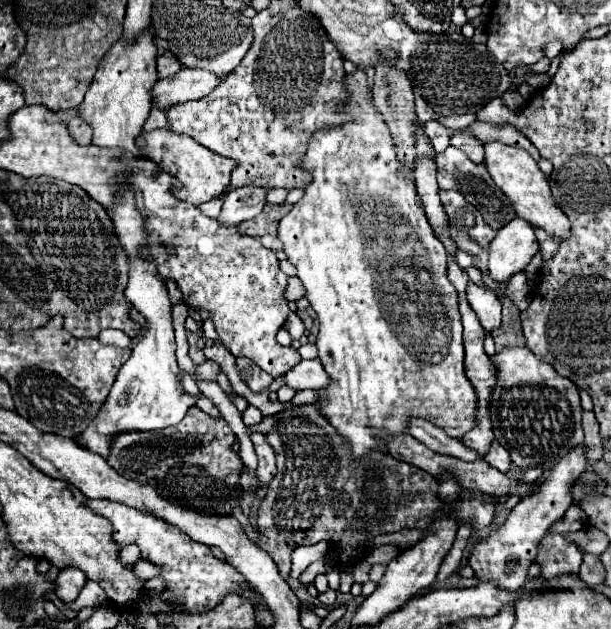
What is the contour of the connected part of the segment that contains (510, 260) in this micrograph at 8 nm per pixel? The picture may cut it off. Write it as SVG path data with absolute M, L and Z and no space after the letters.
M515 217L497 231L489 245L489 275L495 281L507 281L517 271L523 271L531 257L539 251L539 243L531 223Z

